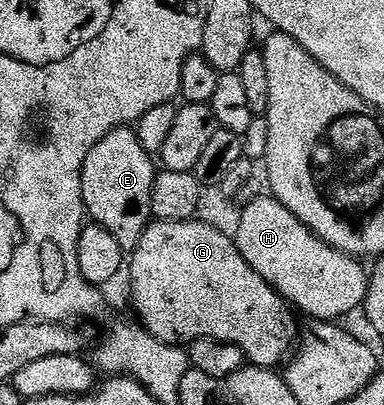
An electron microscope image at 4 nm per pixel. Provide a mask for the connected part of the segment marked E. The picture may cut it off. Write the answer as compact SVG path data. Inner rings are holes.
M132 126L117 127L107 133L107 137L87 153L87 161L83 161L81 188L88 218L107 229L127 253L132 253L139 245L153 219L151 191L157 173L154 156L139 145L139 137Z

